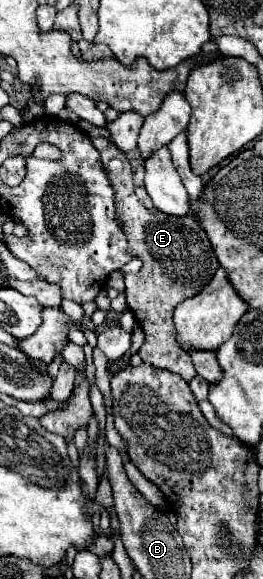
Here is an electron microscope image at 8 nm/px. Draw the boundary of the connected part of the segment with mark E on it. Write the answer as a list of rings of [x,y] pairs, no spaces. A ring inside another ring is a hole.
[[[93,138],[93,146],[101,152],[101,162],[111,178],[115,190],[115,208],[117,214],[125,220],[129,252],[143,260],[143,268],[137,274],[125,276],[129,310],[135,314],[147,336],[145,344],[139,350],[139,356],[143,358],[143,362],[155,368],[171,370],[189,382],[197,372],[193,370],[189,354],[177,346],[173,310],[179,302],[199,294],[207,286],[207,282],[219,268],[219,260],[215,258],[205,230],[199,226],[197,220],[193,220],[193,216],[169,216],[155,210],[147,210],[143,206],[143,202],[135,196],[133,190],[131,162],[111,140]]]

